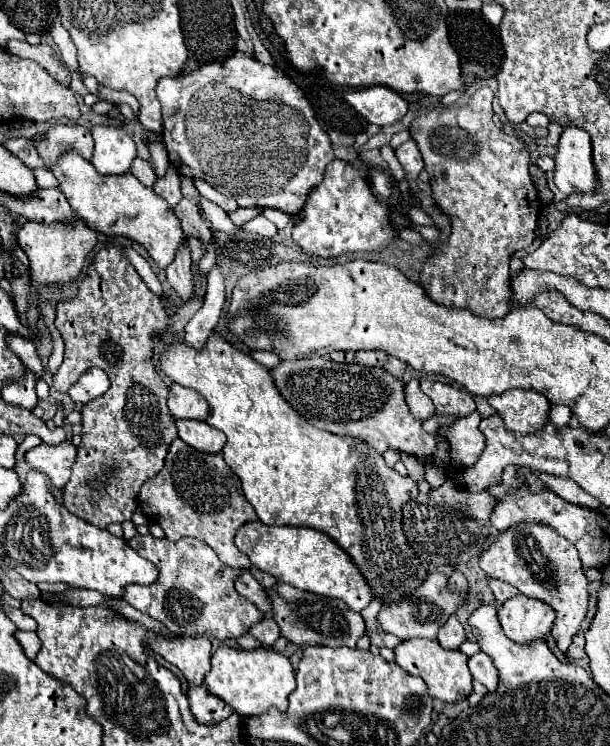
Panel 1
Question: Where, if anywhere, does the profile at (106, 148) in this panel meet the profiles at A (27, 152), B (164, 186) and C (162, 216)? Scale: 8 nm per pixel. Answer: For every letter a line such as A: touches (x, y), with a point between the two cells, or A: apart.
A: apart
B: apart
C: touches (106, 174)

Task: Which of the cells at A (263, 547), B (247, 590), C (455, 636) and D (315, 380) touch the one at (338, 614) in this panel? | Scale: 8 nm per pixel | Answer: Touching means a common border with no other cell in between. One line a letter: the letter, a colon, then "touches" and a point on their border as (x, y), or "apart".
A: touches (320, 595)
B: touches (271, 602)
C: apart
D: apart

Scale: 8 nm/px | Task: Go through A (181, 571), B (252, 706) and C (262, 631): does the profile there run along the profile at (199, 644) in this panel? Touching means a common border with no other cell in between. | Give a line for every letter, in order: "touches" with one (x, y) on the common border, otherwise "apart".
A: touches (196, 635)
B: touches (209, 668)
C: apart

